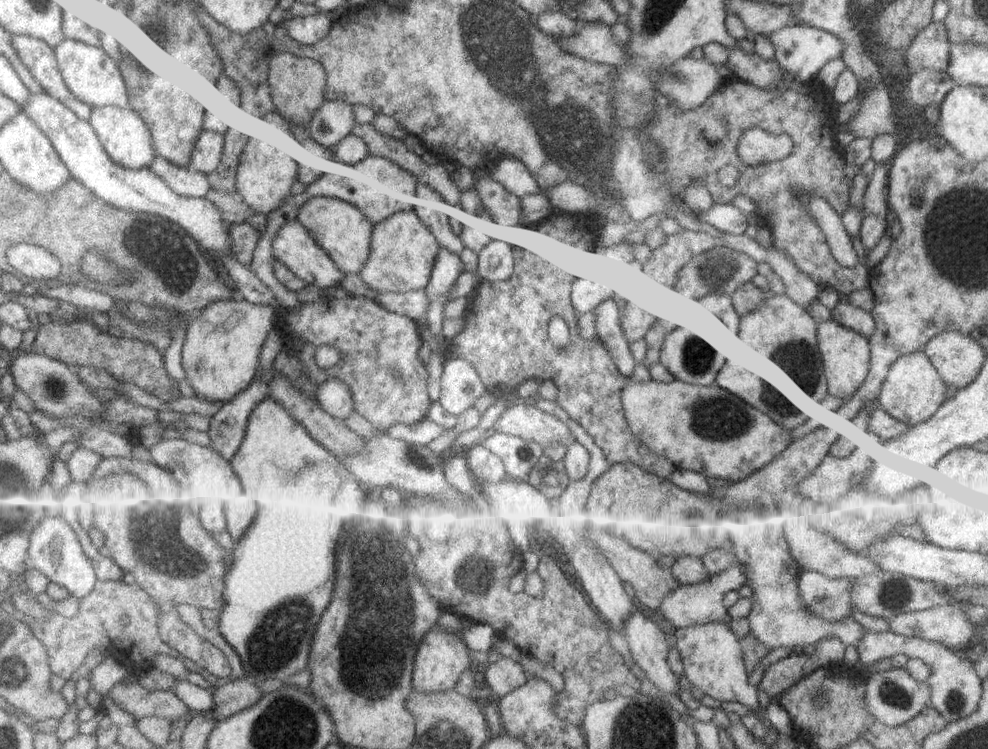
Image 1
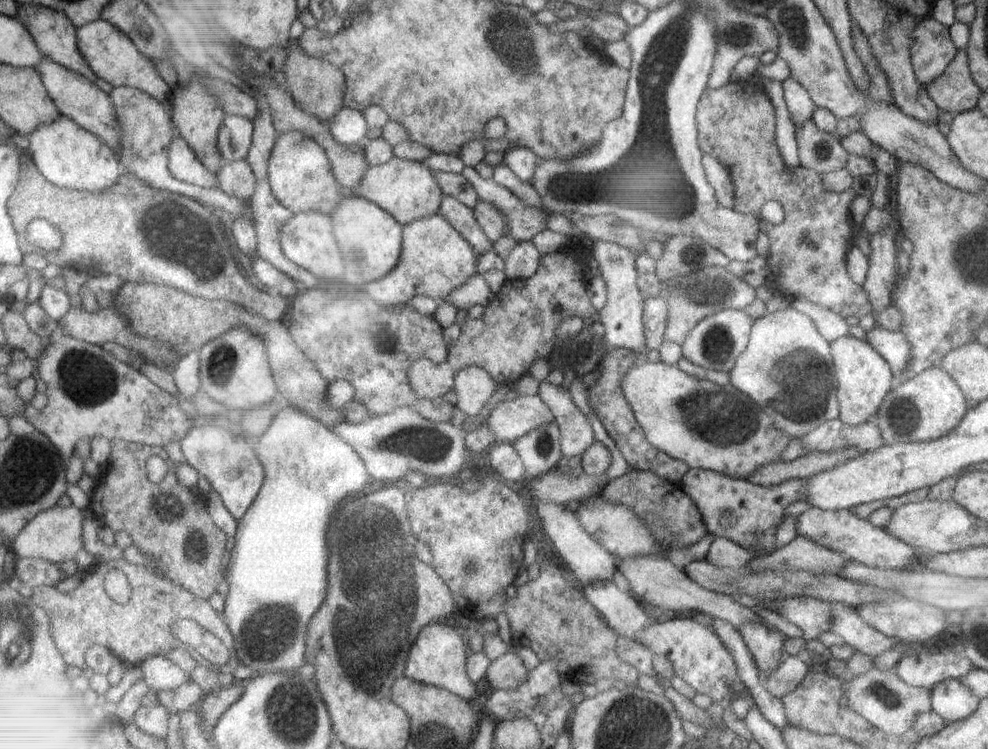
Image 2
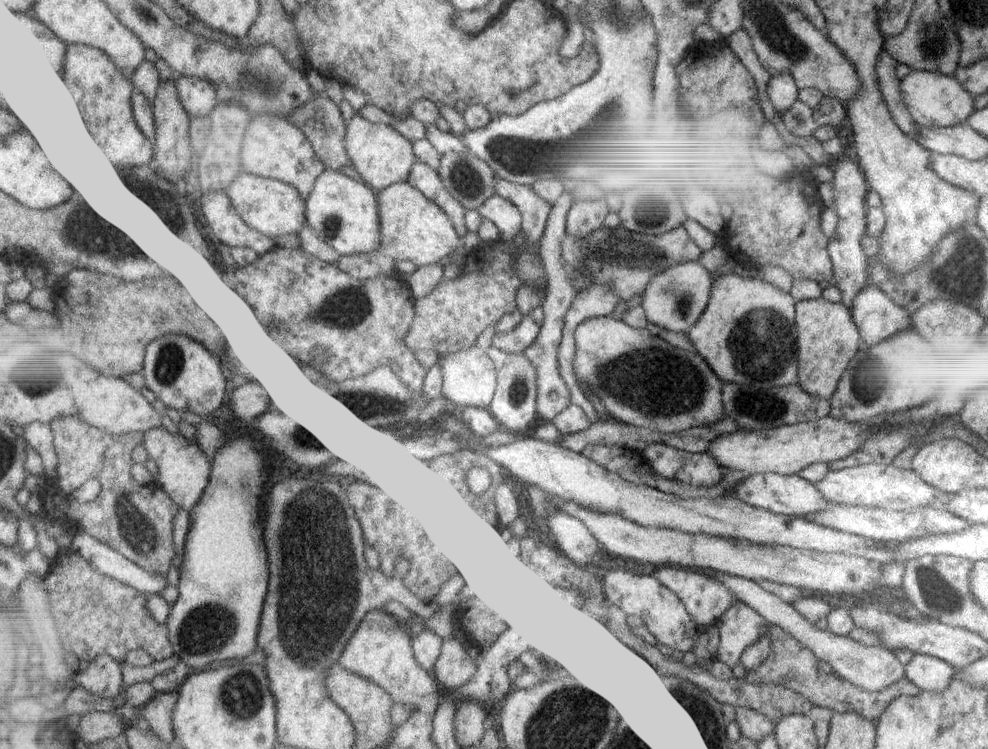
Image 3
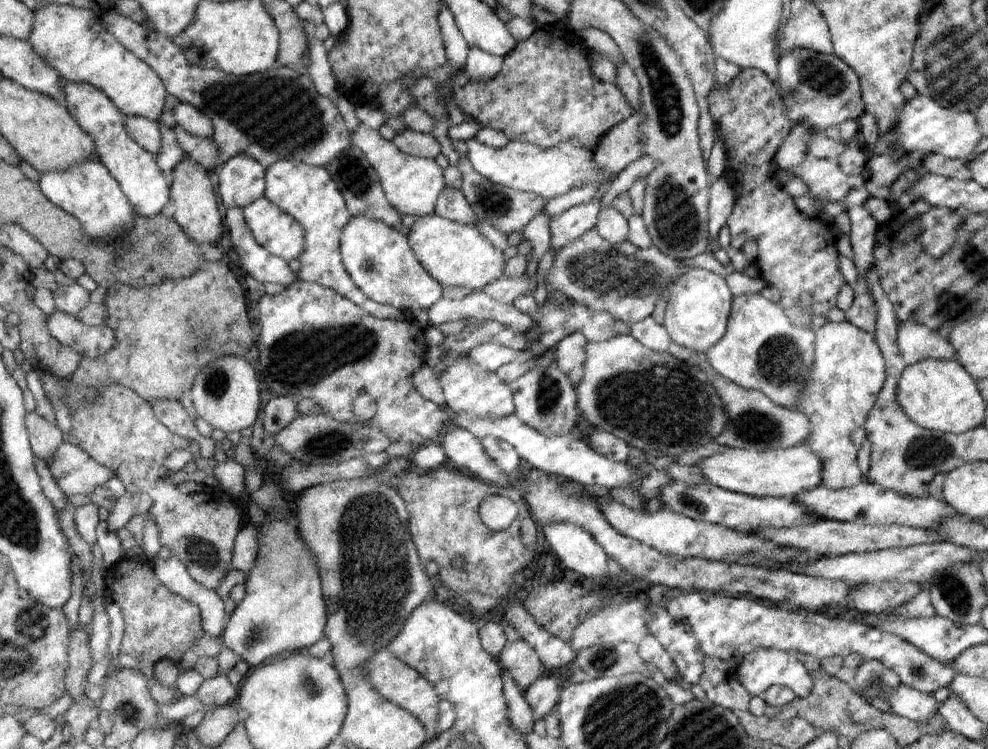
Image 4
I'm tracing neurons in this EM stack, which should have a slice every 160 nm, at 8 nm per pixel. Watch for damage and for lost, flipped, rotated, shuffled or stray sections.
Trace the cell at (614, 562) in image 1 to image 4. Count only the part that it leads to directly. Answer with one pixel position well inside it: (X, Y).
(912, 705)

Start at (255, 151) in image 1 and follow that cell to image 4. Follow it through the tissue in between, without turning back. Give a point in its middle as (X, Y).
(311, 194)

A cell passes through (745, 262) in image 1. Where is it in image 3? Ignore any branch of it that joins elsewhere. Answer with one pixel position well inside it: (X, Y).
(627, 262)

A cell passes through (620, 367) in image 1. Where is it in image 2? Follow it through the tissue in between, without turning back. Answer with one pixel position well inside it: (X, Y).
(622, 317)

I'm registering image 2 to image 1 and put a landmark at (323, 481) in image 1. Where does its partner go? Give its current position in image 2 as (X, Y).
(343, 472)

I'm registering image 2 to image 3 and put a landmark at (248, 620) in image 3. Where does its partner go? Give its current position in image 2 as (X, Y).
(307, 622)

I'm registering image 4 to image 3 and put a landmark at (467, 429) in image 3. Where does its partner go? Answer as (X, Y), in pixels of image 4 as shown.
(488, 462)

